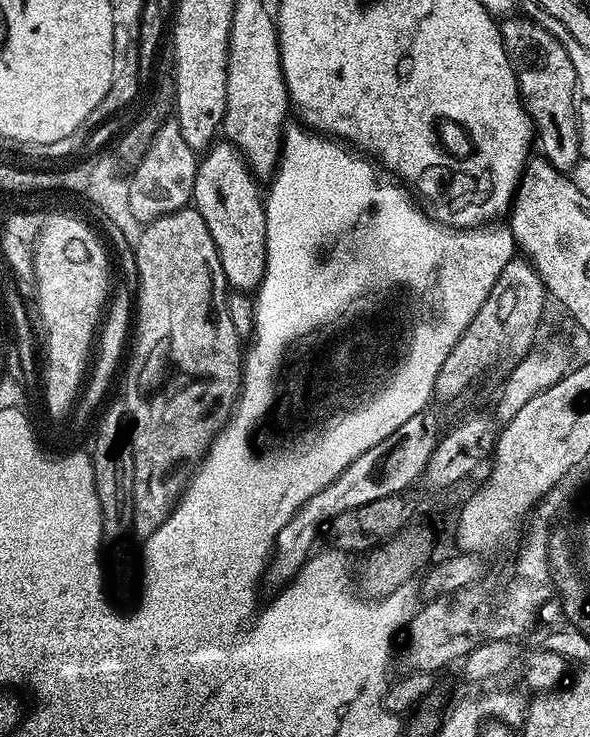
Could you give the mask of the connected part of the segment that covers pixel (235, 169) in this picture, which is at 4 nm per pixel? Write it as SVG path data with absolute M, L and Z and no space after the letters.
M231 141L213 143L199 159L195 174L193 205L202 214L218 250L223 274L233 291L259 289L265 272L266 216L257 179Z

